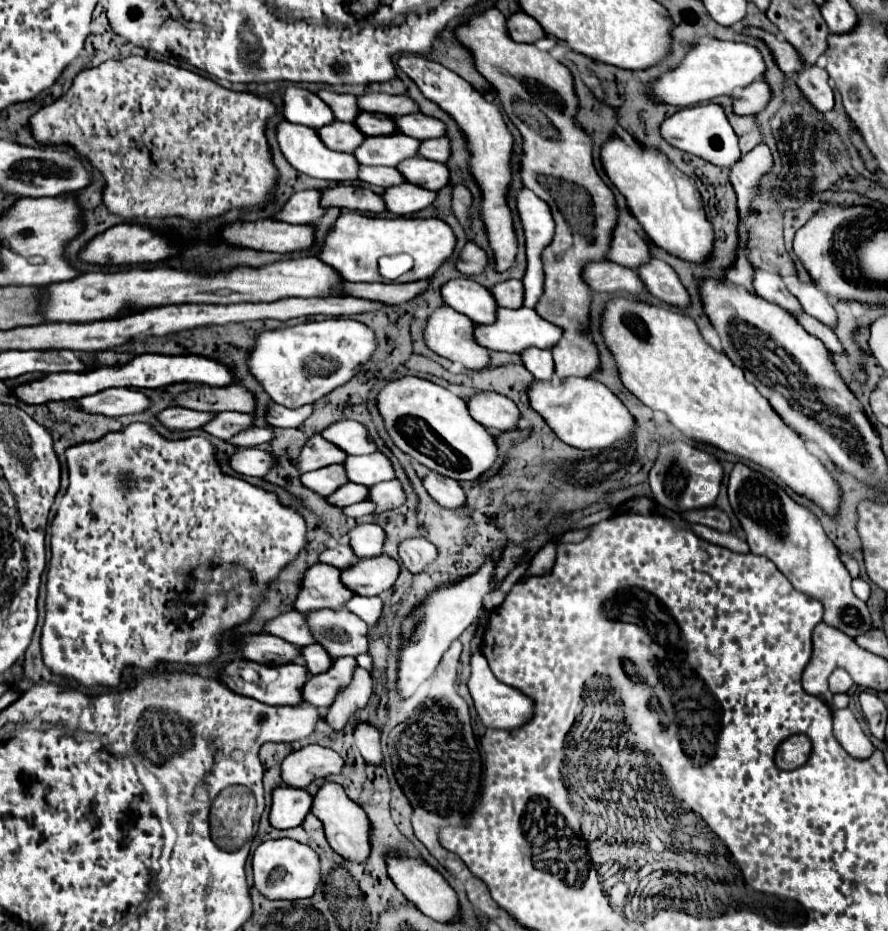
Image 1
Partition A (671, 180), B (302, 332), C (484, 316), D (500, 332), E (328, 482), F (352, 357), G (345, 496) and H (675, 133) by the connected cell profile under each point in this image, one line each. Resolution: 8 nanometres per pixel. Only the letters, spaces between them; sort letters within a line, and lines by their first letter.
A
B F
C
D
E
G
H

